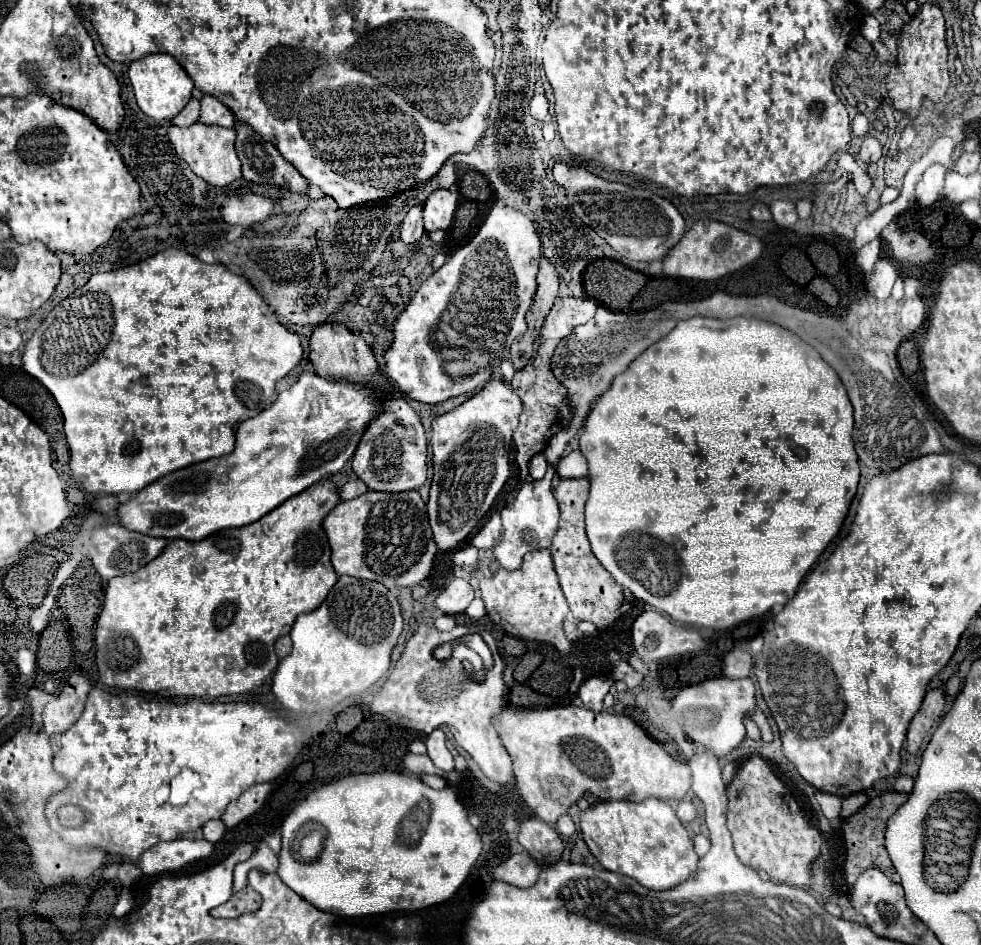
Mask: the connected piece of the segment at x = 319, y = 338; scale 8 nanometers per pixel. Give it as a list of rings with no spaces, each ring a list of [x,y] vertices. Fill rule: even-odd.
[[[321,324],[313,330],[309,338],[309,362],[313,364],[315,372],[329,380],[351,380],[361,384],[371,384],[377,388],[391,390],[389,382],[383,380],[375,356],[361,334],[351,332],[345,324]]]

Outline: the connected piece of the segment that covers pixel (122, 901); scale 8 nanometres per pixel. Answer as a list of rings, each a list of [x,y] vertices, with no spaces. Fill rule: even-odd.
[[[123,890],[121,896],[119,896],[119,902],[115,904],[113,914],[115,914],[117,918],[121,918],[121,916],[125,916],[131,908],[133,908],[133,896],[131,896],[127,890]]]

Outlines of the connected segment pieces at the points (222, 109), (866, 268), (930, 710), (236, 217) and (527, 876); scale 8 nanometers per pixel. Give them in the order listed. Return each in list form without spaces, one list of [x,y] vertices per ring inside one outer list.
[[[203,96],[199,122],[207,124],[207,126],[223,126],[223,128],[233,128],[233,124],[235,124],[231,110],[227,106],[219,104],[219,100],[215,100],[213,96]]]
[[[879,239],[866,244],[855,256],[856,266],[864,273],[871,272],[878,258],[880,257]]]
[[[943,688],[937,690],[929,690],[923,698],[923,704],[919,708],[919,712],[913,716],[911,724],[909,724],[909,732],[907,732],[907,752],[915,754],[921,748],[923,738],[927,736],[927,732],[931,730],[931,726],[941,718],[941,714],[945,712],[947,706],[947,698],[943,694]]]
[[[245,194],[243,198],[229,196],[221,206],[221,218],[227,224],[239,224],[239,226],[253,226],[271,216],[275,208],[275,202],[271,198],[263,198],[257,194]]]
[[[523,852],[523,854],[513,854],[503,864],[499,864],[495,868],[493,876],[507,882],[507,884],[527,888],[537,882],[539,872],[541,872],[539,864],[527,852]]]

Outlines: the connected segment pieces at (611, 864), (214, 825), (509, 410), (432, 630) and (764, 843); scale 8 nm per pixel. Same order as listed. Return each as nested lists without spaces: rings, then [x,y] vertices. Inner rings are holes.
[[[603,800],[581,812],[581,832],[589,852],[605,870],[625,874],[651,890],[667,890],[687,880],[697,866],[693,840],[673,808],[659,800]]]
[[[211,820],[203,826],[203,838],[209,842],[219,842],[225,834],[225,826],[221,820]]]
[[[491,378],[479,394],[433,420],[431,448],[435,474],[427,514],[435,544],[441,552],[457,548],[463,540],[467,540],[507,482],[507,444],[511,444],[511,434],[517,428],[521,408],[521,400],[515,396],[513,388],[503,380]]]
[[[423,624],[409,638],[387,682],[373,698],[371,710],[403,728],[411,728],[417,732],[429,734],[439,727],[446,730],[445,732],[451,732],[457,744],[473,756],[473,760],[479,764],[485,776],[489,776],[493,782],[507,784],[513,778],[511,758],[493,726],[493,720],[499,716],[503,706],[507,706],[505,682],[503,682],[503,660],[497,652],[495,638],[487,630],[479,630],[477,626],[471,626],[471,628],[457,626],[451,632],[441,632],[433,624]],[[471,632],[479,632],[485,642],[491,642],[491,652],[495,658],[495,664],[485,674],[483,682],[475,682],[469,676],[469,672],[463,668],[461,660],[455,660],[453,656],[449,660],[437,660],[433,656],[433,648],[437,648],[439,644],[459,640],[461,636]]]
[[[753,754],[735,774],[733,782],[727,786],[729,796],[729,810],[727,810],[727,826],[733,834],[735,854],[739,860],[751,868],[763,868],[773,882],[785,882],[791,886],[807,888],[811,882],[809,864],[819,856],[821,850],[821,834],[809,824],[803,816],[801,808],[797,806],[795,798],[789,794],[785,784],[773,774],[773,768],[759,756]]]

